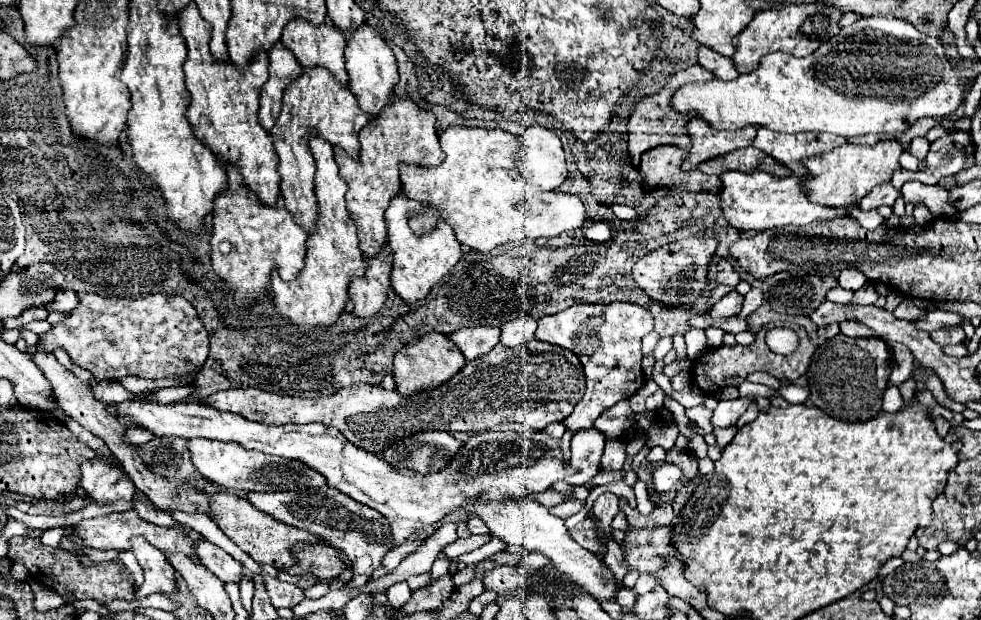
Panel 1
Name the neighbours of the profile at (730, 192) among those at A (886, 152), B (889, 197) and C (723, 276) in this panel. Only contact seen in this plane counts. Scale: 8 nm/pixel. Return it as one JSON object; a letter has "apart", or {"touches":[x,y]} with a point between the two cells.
{"A":{"touches":[821,204]},"B":{"touches":[864,210]},"C":"apart"}

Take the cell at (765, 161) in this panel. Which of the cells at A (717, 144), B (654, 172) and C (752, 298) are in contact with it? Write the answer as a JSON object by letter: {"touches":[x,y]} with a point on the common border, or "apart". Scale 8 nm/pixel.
{"A":{"touches":[722,155]},"B":{"touches":[706,173]},"C":"apart"}

